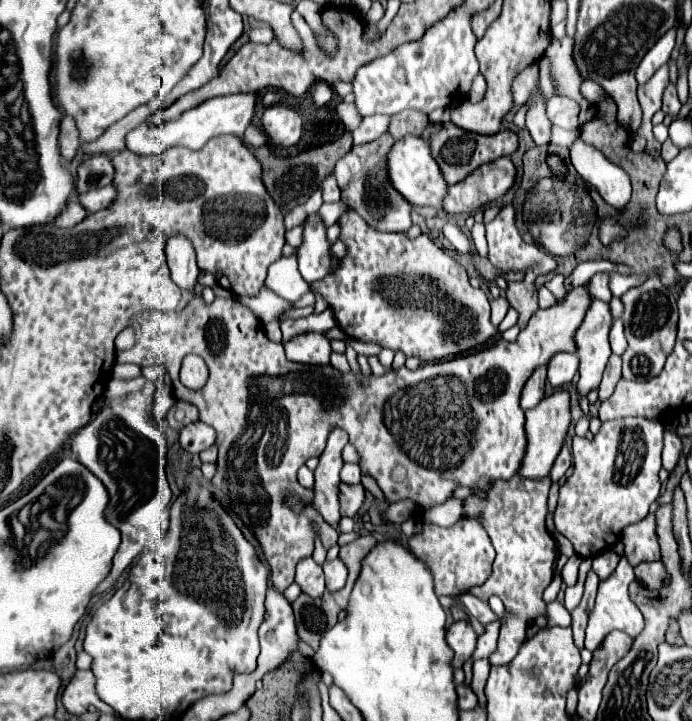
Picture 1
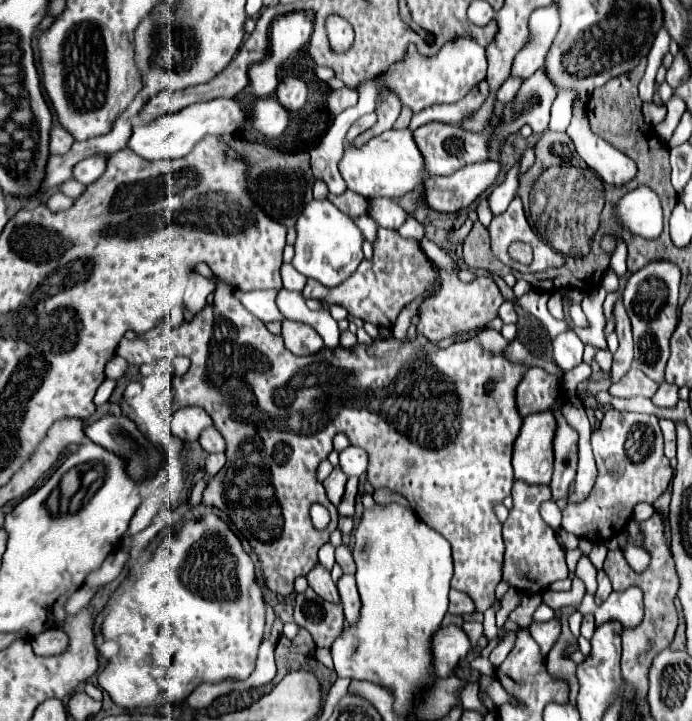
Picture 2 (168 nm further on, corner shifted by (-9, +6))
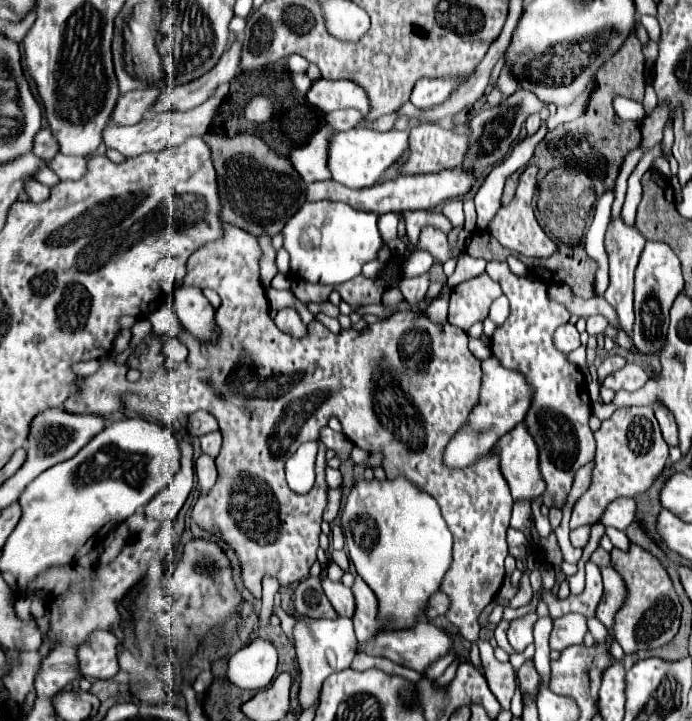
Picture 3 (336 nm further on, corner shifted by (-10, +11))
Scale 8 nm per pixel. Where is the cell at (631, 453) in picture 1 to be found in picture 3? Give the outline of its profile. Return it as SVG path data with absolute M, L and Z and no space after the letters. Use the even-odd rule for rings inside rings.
M620 407L614 415L602 421L596 437L596 457L592 469L592 483L588 491L574 503L570 529L580 525L590 525L600 519L606 505L618 497L634 497L650 489L654 479L662 473L668 459L668 445L662 439L658 421L652 407Z

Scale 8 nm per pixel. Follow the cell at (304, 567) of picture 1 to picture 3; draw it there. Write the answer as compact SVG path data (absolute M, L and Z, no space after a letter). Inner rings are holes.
M328 577L322 579L322 587L324 587L324 593L326 593L328 601L332 603L334 611L336 611L340 617L352 619L352 617L354 617L354 611L356 611L354 593L352 593L346 585L334 583L334 581L330 581Z

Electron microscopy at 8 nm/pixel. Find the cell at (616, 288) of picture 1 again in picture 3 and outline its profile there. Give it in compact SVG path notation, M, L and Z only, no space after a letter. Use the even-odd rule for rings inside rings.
M601 315L588 317L586 320L586 331L589 336L603 333L608 326L608 320Z

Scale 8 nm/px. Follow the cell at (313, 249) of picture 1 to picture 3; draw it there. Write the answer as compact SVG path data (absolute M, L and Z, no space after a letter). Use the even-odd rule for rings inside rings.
M314 201L304 203L284 229L284 249L290 255L290 271L308 281L322 285L340 285L360 275L362 265L378 259L384 239L378 231L378 213L358 211L346 203Z

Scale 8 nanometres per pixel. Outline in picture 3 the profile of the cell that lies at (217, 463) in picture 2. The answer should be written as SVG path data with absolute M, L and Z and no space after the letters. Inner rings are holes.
M200 455L194 463L196 467L196 475L198 475L198 487L200 487L200 495L206 495L214 483L216 483L216 463L210 455Z

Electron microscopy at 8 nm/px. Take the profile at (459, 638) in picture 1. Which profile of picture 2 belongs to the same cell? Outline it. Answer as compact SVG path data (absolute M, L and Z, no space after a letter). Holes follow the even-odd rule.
M445 626L433 636L433 674L441 678L453 676L457 664L471 652L471 640L461 626Z

